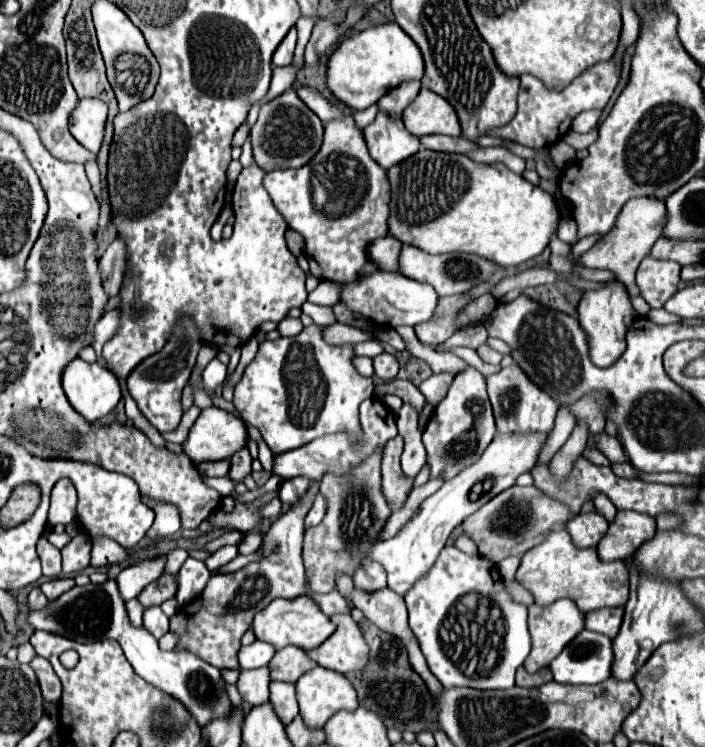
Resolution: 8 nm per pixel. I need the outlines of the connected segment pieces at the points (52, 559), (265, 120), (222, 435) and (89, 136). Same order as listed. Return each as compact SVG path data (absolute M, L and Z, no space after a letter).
M44 536L38 540L38 556L42 560L42 574L44 576L58 578L62 574L60 550L56 546L52 546Z
M288 88L274 100L262 104L256 124L250 130L252 154L262 170L278 168L300 168L310 162L310 158L322 146L322 122L320 118L298 98L294 88Z
M216 406L204 408L182 442L182 452L194 464L226 460L246 446L246 426L234 414Z
M84 98L70 116L70 132L84 148L98 154L104 138L108 106L102 100Z

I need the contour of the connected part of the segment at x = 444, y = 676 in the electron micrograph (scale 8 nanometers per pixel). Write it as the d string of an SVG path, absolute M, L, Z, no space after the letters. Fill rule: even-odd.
M448 544L440 552L428 576L416 582L406 594L406 608L410 614L410 628L420 642L428 668L444 688L468 686L478 690L506 690L514 686L514 674L530 654L530 634L526 628L528 608L510 598L496 564L488 558L468 556Z

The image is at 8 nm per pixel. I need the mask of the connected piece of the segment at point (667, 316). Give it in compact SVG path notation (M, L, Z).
M660 308L660 310L650 310L650 312L648 312L648 318L650 318L652 322L656 322L656 324L675 324L683 322L680 316L674 316L674 314L666 312L664 308Z

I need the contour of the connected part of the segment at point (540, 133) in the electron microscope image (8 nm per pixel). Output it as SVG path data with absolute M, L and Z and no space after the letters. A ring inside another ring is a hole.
M614 60L602 62L602 64L596 64L596 66L588 68L584 74L580 74L562 92L548 90L538 78L524 74L524 76L520 76L518 114L512 118L510 124L492 130L490 136L500 136L500 138L506 138L506 140L518 142L522 146L530 146L530 148L550 146L550 144L554 144L560 136L564 136L570 130L572 120L580 112L592 110L592 108L602 110L608 104L618 80L620 80L620 70L614 66Z

